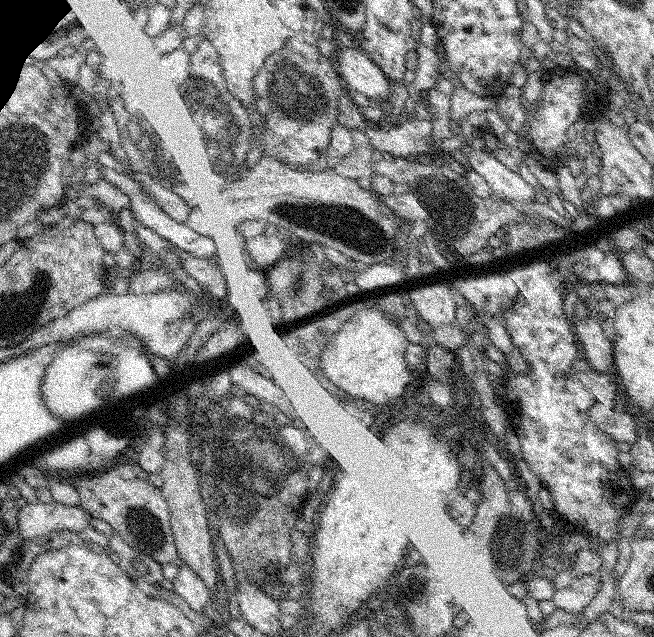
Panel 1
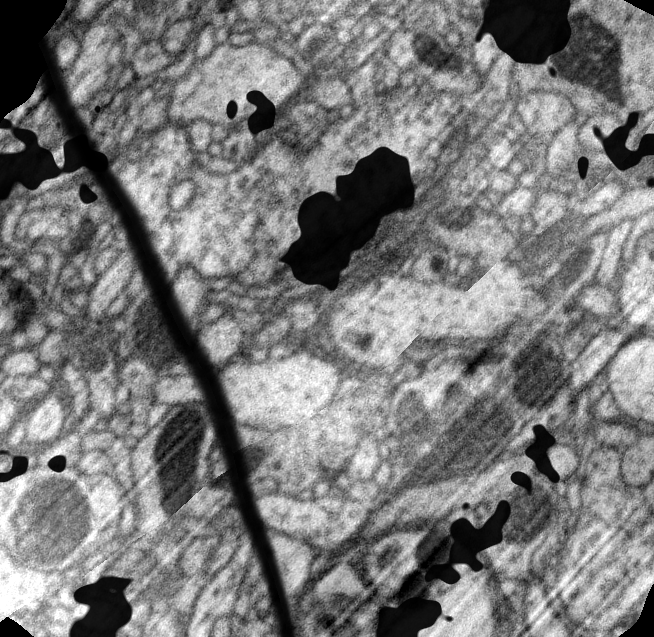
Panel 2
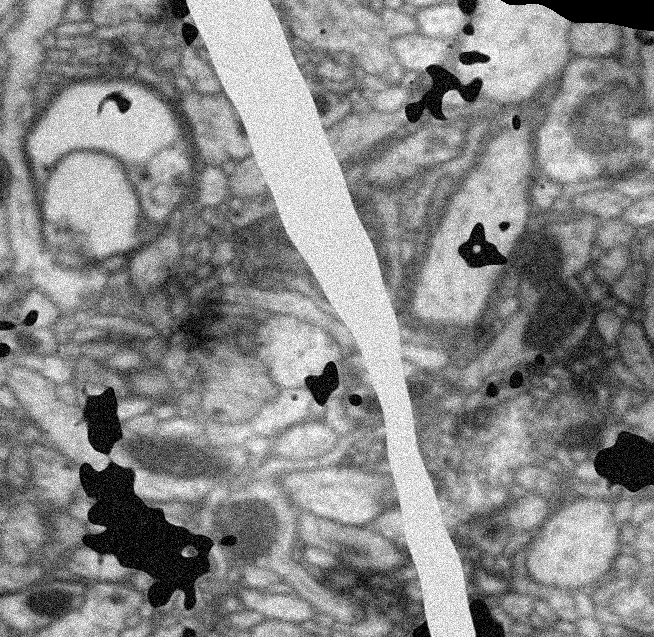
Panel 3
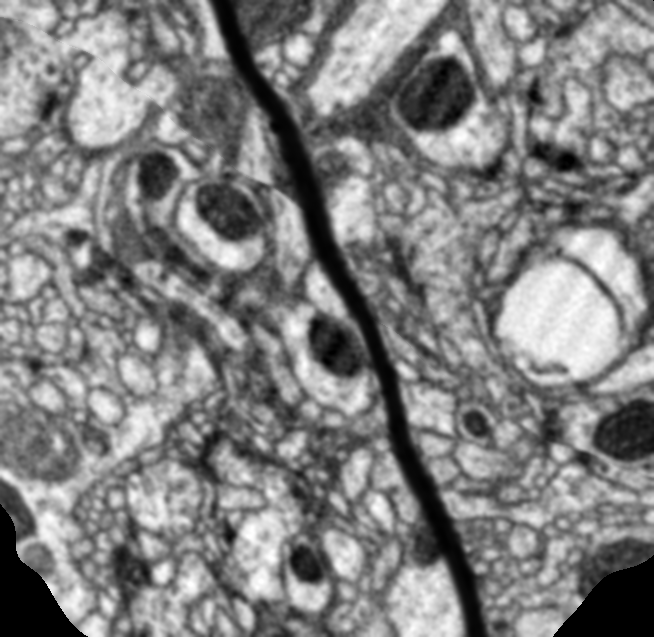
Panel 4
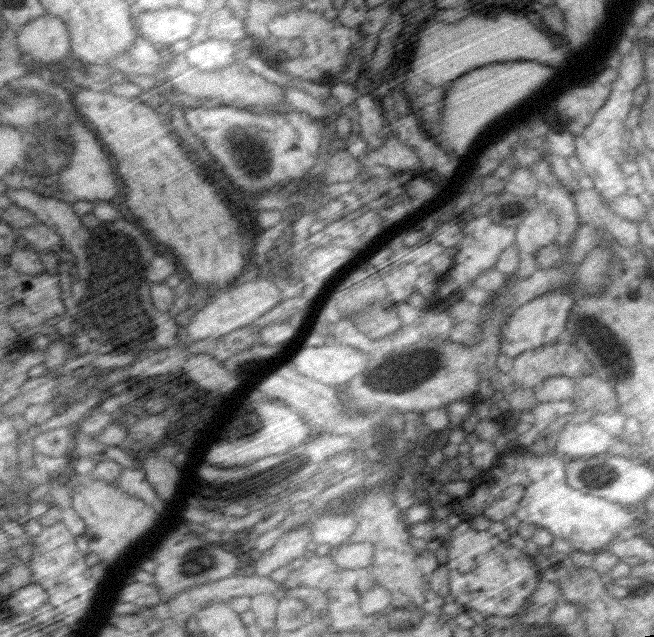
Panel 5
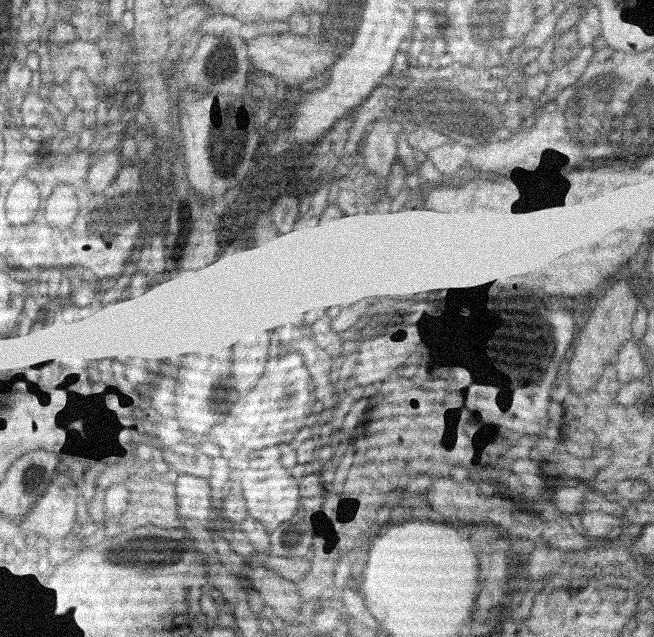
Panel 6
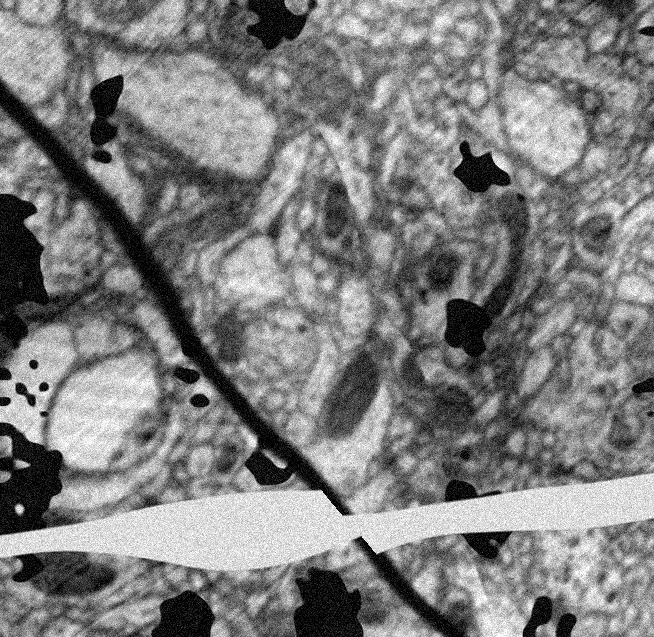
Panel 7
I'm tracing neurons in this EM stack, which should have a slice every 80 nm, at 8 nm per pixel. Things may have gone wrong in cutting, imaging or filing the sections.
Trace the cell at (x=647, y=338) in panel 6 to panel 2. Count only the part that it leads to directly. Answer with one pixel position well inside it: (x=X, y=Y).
(x=645, y=455)

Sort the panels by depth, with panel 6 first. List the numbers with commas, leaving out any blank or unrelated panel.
6, 4, 5, 7, 3, 1, 2

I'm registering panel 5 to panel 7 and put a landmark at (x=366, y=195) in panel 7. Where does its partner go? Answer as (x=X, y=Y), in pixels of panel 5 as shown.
(x=208, y=378)

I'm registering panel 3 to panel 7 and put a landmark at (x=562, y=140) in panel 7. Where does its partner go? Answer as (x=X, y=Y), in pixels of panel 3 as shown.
(x=571, y=557)

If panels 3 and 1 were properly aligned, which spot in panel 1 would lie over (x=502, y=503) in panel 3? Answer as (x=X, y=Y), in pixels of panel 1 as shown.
(x=567, y=344)

